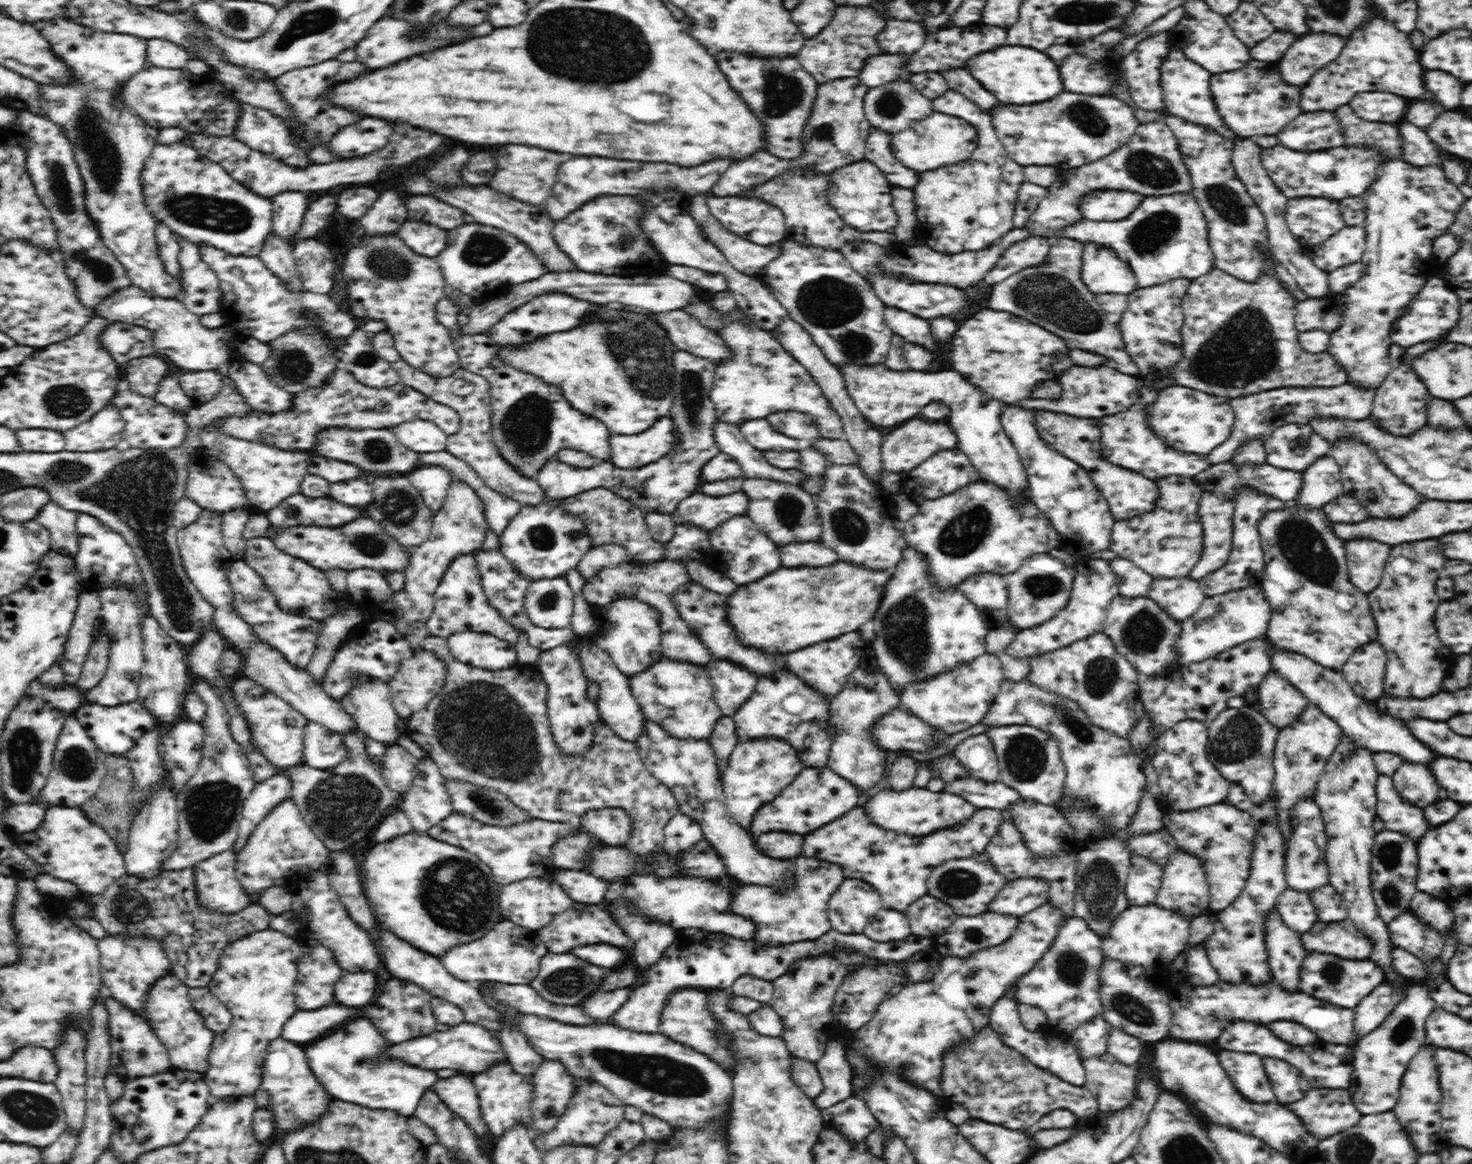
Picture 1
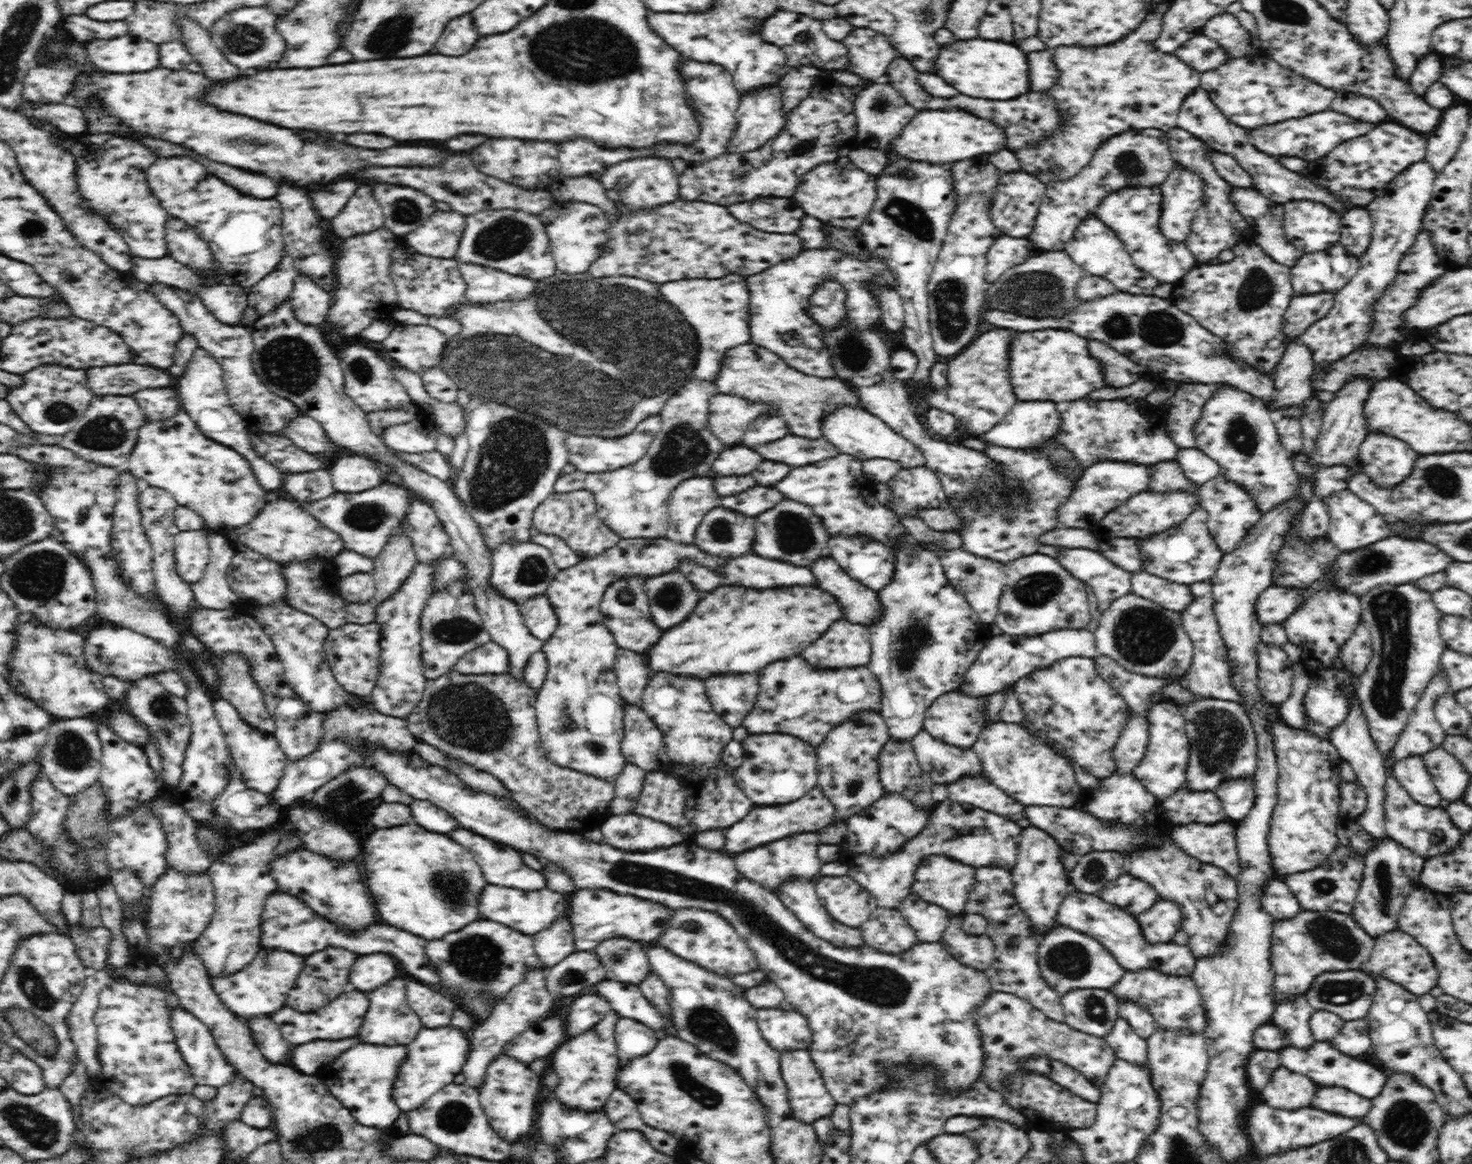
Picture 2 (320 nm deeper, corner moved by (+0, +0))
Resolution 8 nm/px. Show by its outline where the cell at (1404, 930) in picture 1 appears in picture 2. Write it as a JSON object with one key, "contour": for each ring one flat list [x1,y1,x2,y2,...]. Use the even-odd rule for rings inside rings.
{"contour":[[1399,929,1375,938,1373,953,1361,970,1371,975,1373,979,1376,979,1376,976,1387,978,1416,996,1429,993,1437,985,1438,971,1430,953,1414,937]]}

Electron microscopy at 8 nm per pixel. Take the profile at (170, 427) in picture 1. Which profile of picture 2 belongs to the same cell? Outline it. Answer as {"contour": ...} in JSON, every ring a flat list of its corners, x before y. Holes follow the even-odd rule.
{"contour":[[182,408,161,422,147,422,135,433,136,444,129,454,125,465,142,485,154,485,168,491,180,506,187,506,203,516,205,526,217,531,222,526,238,528,256,518,264,508,267,490,258,484,258,479,250,467,248,460,238,451,224,446,222,443,208,439,198,430,193,418]]}

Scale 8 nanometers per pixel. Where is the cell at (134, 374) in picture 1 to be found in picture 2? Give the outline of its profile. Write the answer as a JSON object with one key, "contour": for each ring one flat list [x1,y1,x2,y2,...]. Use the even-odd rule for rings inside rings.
{"contour":[[173,387,138,390,133,397,142,407,145,417,152,422,172,418,181,408,181,401]]}

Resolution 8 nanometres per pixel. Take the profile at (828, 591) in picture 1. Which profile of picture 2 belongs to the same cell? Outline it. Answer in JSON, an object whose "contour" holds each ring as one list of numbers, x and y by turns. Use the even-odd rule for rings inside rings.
{"contour":[[720,586,702,598,696,610,678,626,664,630,662,638,646,652,652,672,708,678,712,674,758,672,764,666,796,656,818,640,832,622,842,620,838,602,820,588,774,588,752,590]]}

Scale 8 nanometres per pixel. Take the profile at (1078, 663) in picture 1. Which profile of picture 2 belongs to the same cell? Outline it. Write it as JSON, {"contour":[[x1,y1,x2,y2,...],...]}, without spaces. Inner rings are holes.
{"contour":[[1074,656,1054,661,1018,679,1014,689,1024,715,1021,725,1030,734,1100,780,1115,773,1113,746,1132,710,1097,673,1093,658]]}

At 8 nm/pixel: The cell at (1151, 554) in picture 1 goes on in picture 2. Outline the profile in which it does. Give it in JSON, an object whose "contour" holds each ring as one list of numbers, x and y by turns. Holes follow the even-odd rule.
{"contour":[[1198,508,1184,522,1180,522,1180,526,1144,540,1144,544,1140,546,1142,560,1146,562,1144,570,1154,576,1178,582,1178,584,1189,585,1192,582,1211,581,1218,571,1224,554,1216,545,1214,538,1210,536,1207,518,1208,513,1203,508]]}

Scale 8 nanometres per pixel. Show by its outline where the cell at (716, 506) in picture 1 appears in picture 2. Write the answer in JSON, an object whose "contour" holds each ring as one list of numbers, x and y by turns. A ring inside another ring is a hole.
{"contour":[[754,486,742,494,722,498,722,506,728,510,738,510,746,516,758,516,770,508,774,508,778,502,784,500,784,494,780,494,774,488,764,488,764,486]]}

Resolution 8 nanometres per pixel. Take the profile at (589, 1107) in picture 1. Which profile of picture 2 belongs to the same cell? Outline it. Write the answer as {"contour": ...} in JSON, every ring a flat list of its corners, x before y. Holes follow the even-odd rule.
{"contour":[[610,1011,606,1018,598,1022,598,1026,592,1026,586,1030,584,1038,572,1038,564,1041,549,1058,554,1073,558,1075,556,1097,564,1107,580,1109,584,1111,600,1111,606,1106,610,1094,616,1088,616,1072,619,1068,616,1042,614,1042,614,1026,618,1022,618,1014]]}

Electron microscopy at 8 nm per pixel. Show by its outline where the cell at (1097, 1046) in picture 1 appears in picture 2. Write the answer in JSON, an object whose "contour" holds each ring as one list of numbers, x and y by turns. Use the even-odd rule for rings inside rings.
{"contour":[[1072,989,1061,995,1064,1022,1080,1032,1103,1037,1119,1017,1118,999,1109,989]]}

